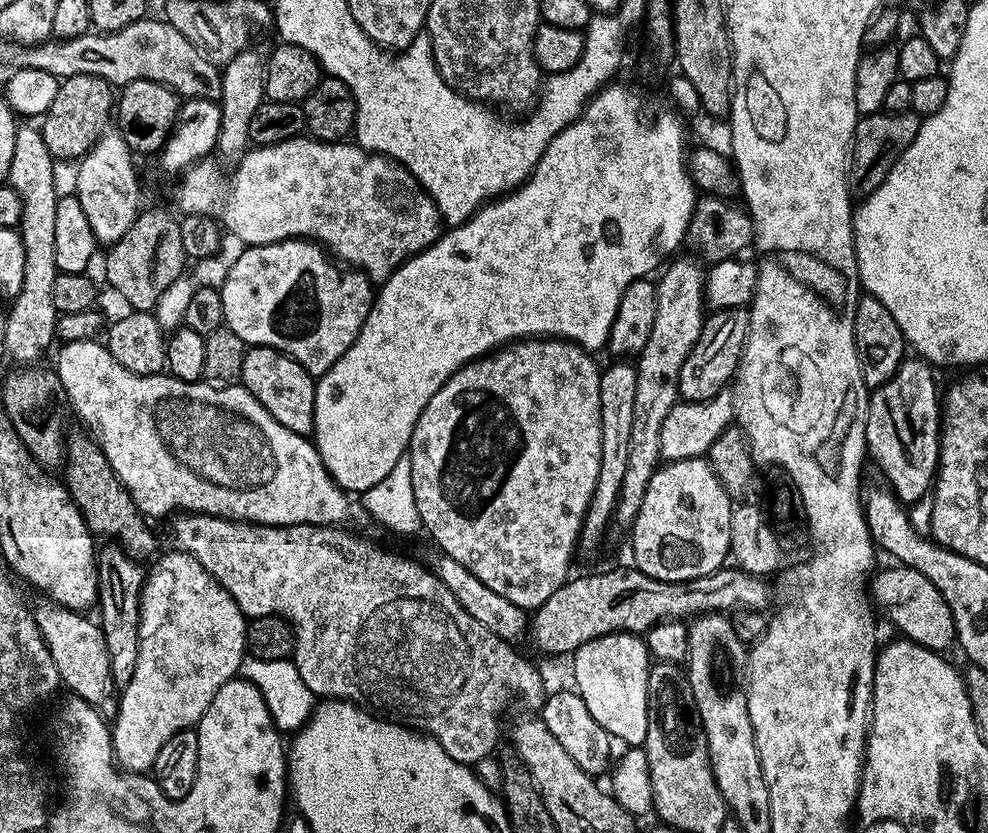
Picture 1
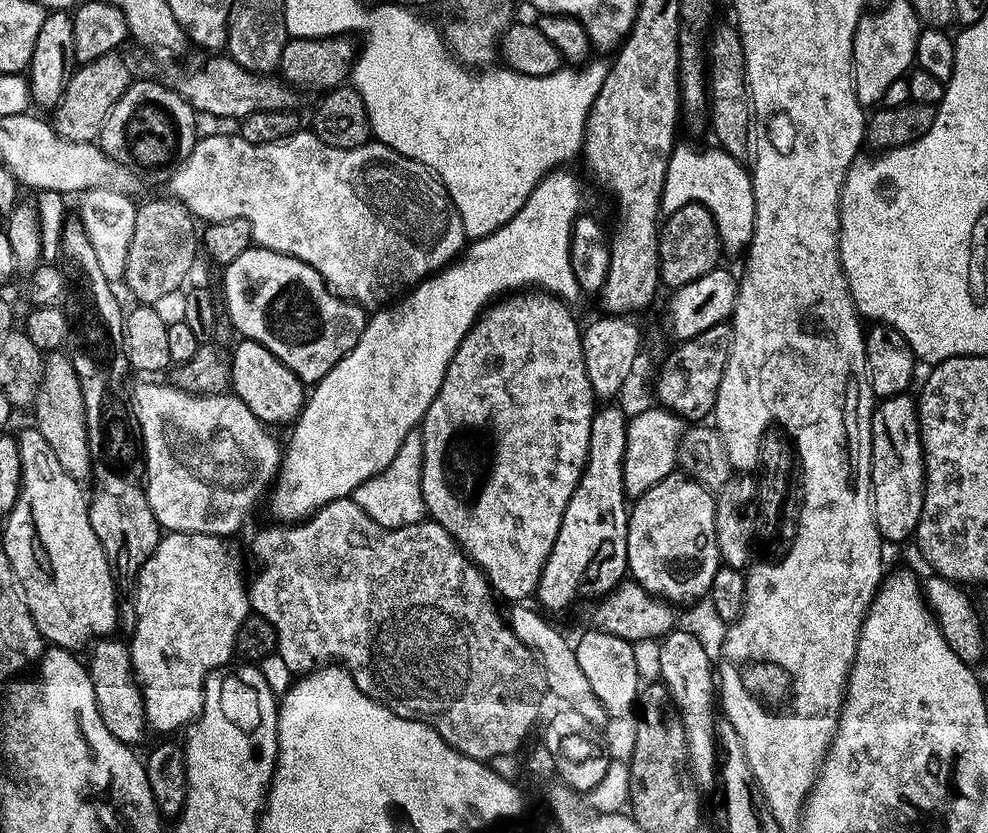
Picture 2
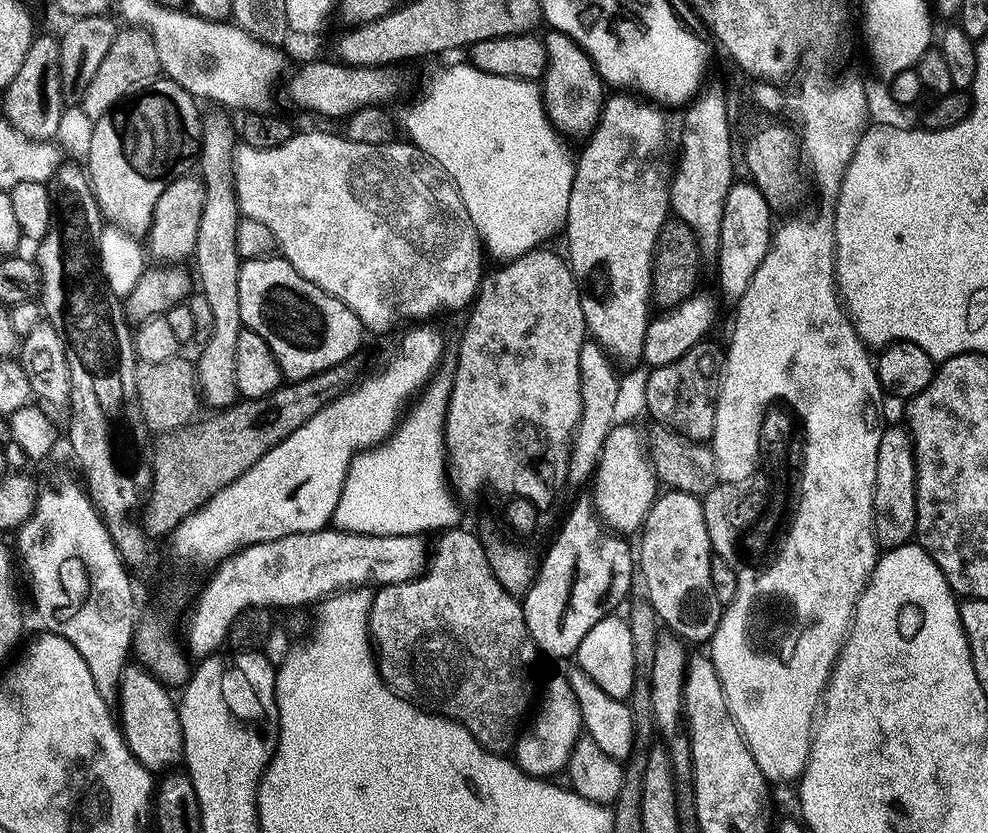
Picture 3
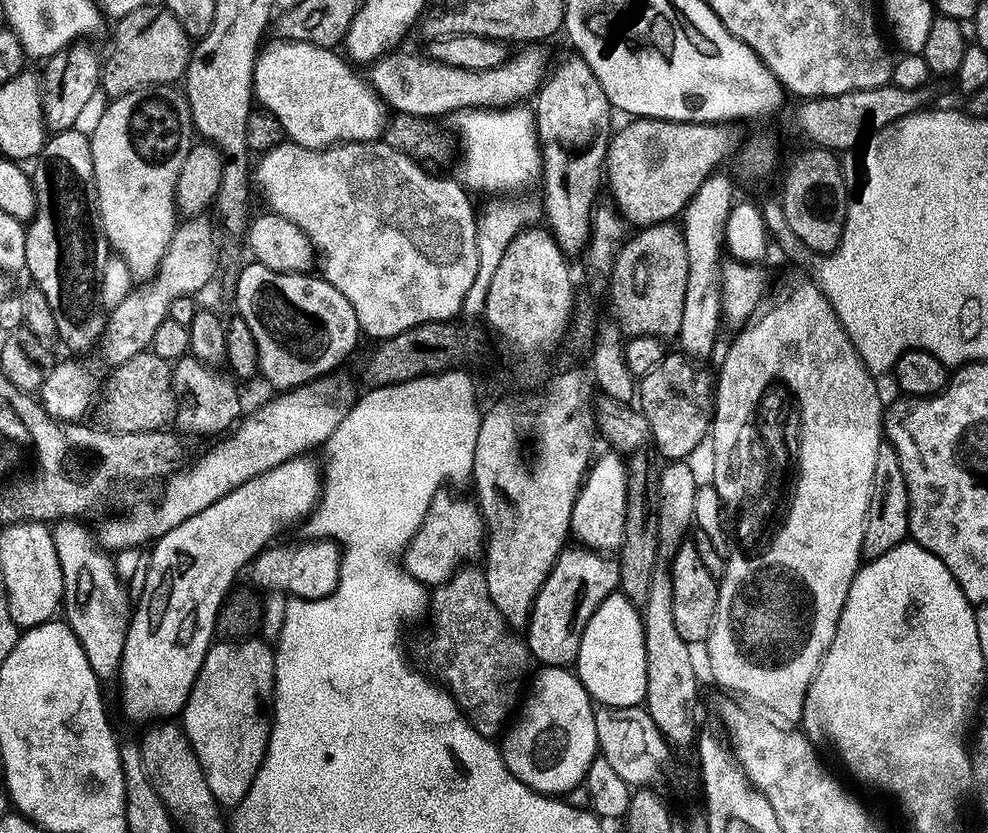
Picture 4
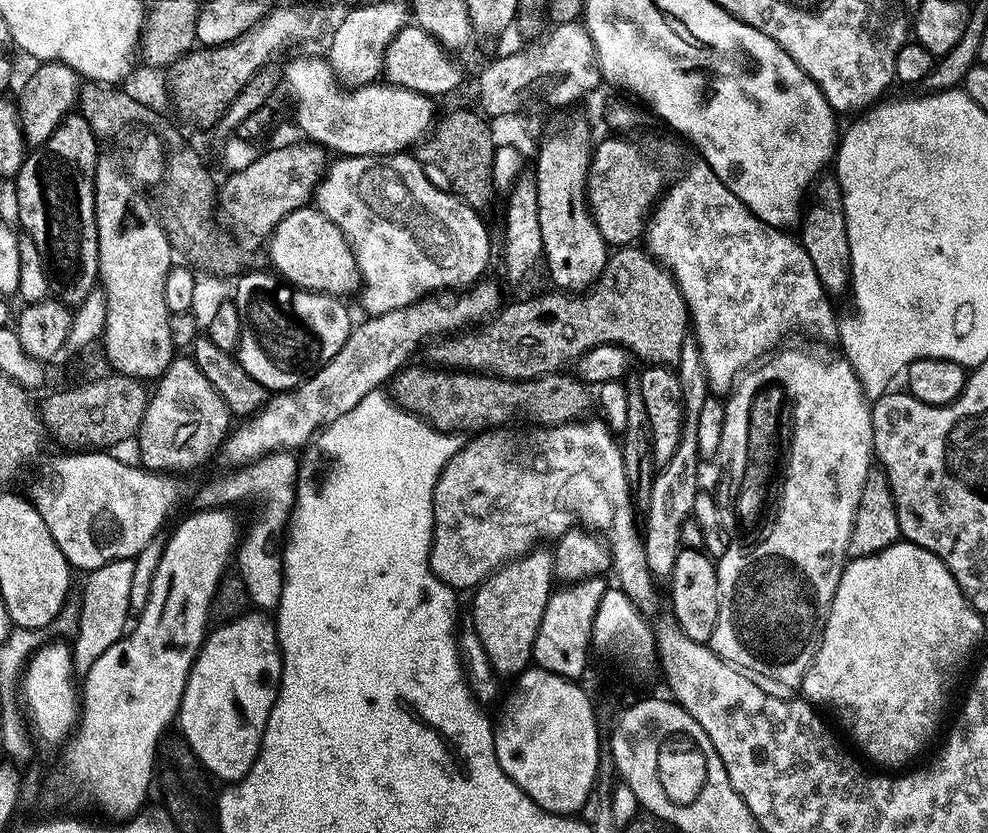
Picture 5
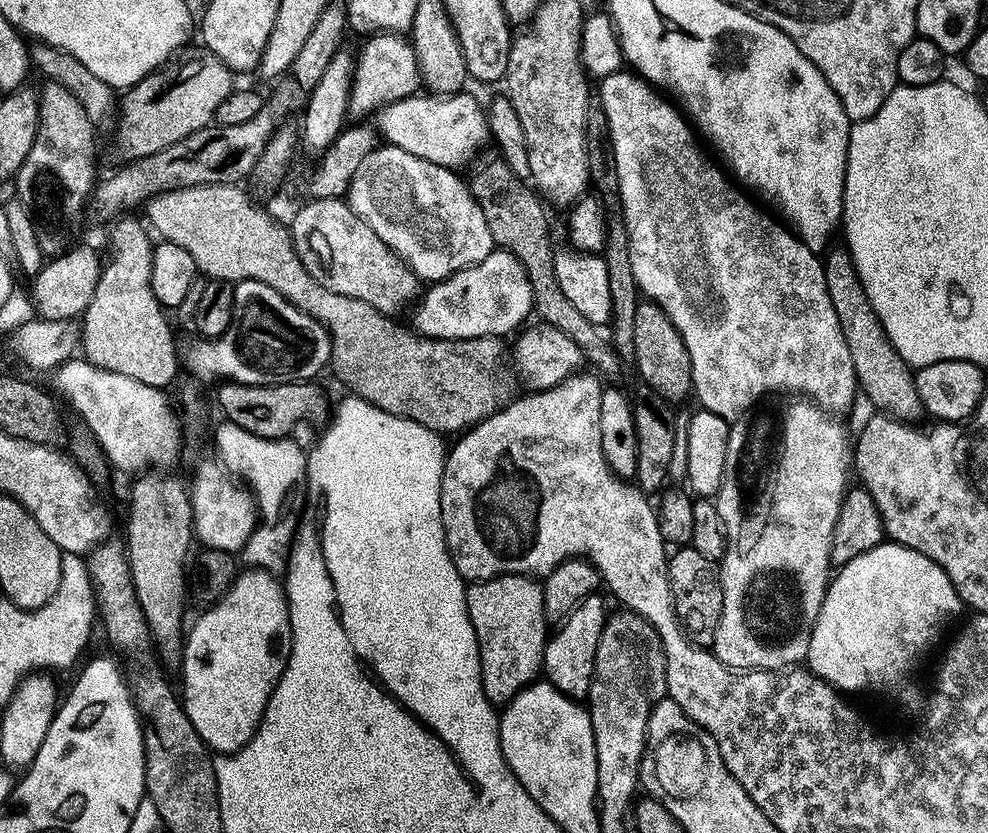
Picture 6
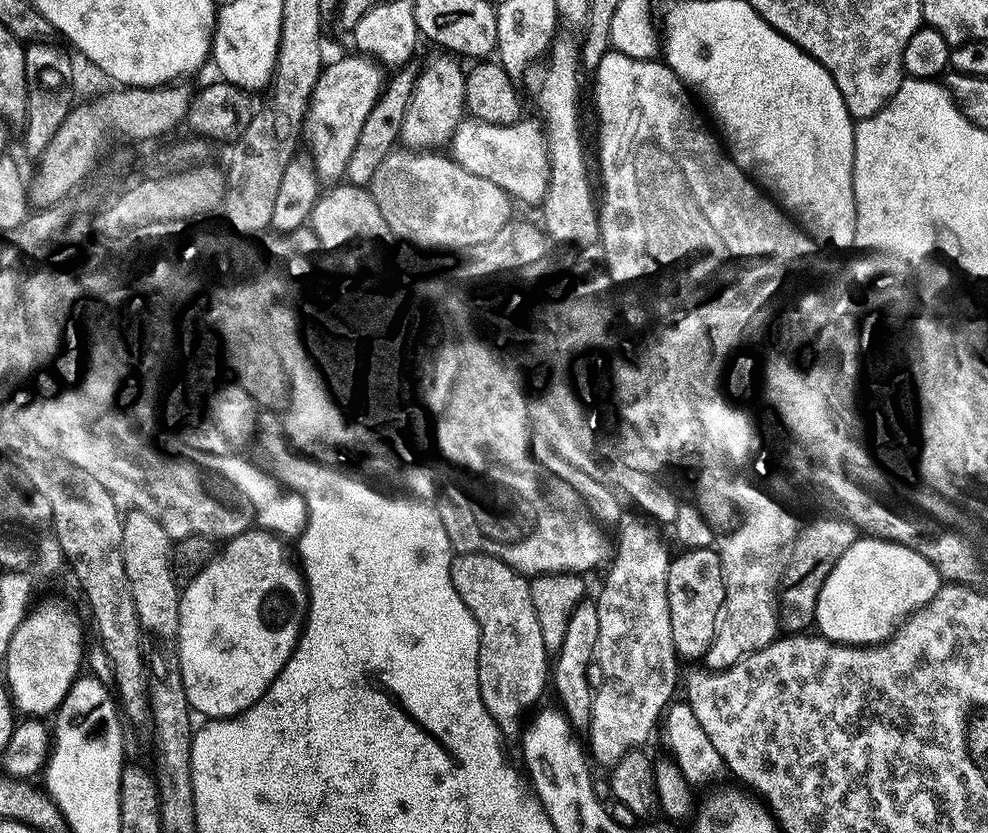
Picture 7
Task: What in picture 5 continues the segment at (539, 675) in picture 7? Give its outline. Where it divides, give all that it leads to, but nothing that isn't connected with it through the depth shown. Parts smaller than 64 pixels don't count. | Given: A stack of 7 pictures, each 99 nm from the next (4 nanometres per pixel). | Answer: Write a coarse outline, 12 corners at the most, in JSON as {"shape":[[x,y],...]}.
{"shape":[[533,550],[475,589],[470,626],[497,673],[529,667],[554,562]]}

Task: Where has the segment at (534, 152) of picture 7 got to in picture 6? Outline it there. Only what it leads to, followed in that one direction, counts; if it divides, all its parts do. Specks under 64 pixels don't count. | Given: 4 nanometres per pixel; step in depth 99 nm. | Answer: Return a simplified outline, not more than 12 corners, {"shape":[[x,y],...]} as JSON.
{"shape":[[468,93],[417,94],[378,113],[389,145],[460,170],[489,143]]}

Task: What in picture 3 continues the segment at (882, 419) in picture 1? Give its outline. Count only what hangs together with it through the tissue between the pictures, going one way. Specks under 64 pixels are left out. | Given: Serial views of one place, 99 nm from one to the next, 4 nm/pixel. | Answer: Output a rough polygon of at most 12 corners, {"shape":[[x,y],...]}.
{"shape":[[907,427],[878,442],[872,532],[881,549],[916,534]]}

